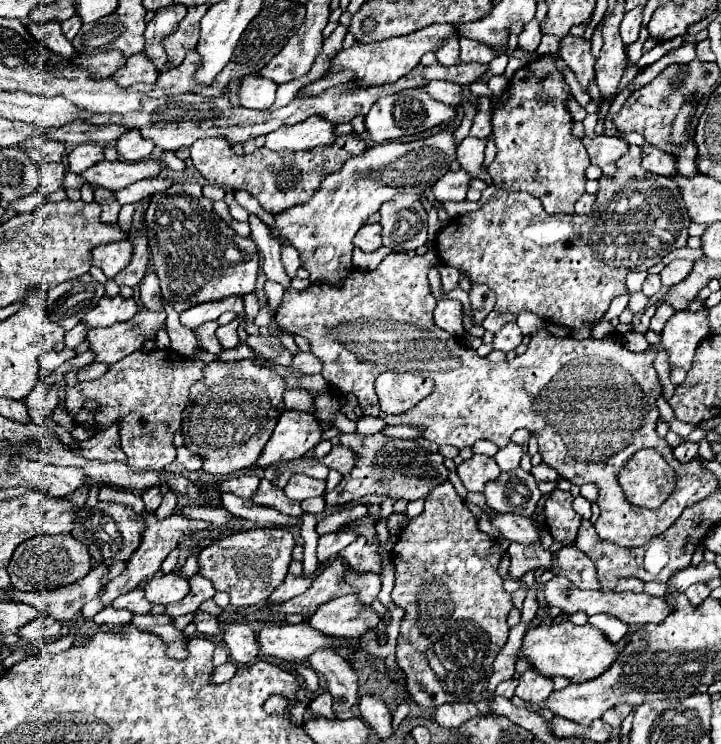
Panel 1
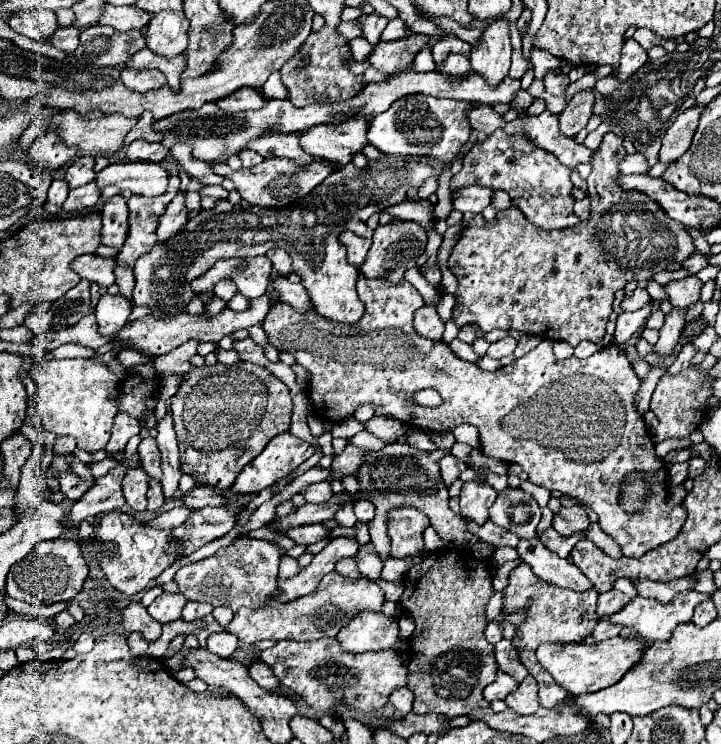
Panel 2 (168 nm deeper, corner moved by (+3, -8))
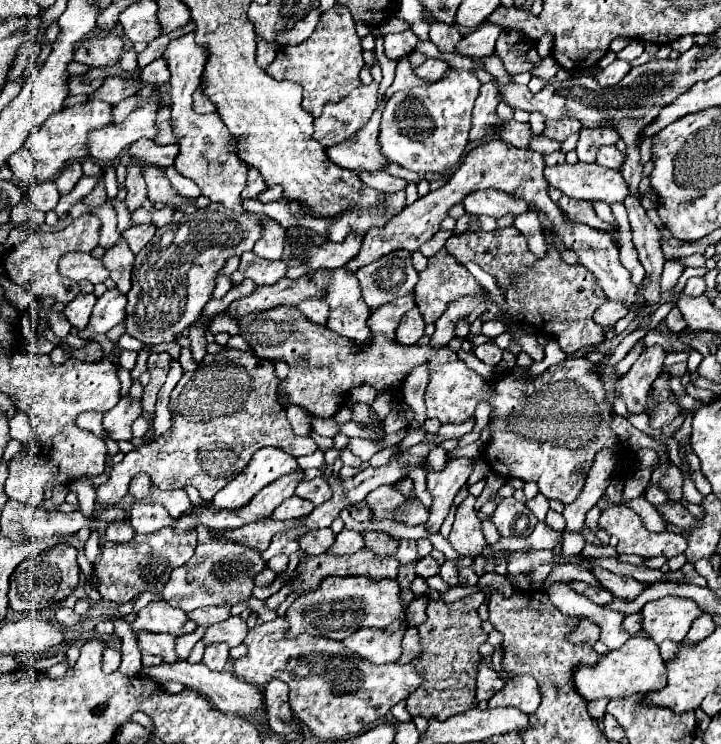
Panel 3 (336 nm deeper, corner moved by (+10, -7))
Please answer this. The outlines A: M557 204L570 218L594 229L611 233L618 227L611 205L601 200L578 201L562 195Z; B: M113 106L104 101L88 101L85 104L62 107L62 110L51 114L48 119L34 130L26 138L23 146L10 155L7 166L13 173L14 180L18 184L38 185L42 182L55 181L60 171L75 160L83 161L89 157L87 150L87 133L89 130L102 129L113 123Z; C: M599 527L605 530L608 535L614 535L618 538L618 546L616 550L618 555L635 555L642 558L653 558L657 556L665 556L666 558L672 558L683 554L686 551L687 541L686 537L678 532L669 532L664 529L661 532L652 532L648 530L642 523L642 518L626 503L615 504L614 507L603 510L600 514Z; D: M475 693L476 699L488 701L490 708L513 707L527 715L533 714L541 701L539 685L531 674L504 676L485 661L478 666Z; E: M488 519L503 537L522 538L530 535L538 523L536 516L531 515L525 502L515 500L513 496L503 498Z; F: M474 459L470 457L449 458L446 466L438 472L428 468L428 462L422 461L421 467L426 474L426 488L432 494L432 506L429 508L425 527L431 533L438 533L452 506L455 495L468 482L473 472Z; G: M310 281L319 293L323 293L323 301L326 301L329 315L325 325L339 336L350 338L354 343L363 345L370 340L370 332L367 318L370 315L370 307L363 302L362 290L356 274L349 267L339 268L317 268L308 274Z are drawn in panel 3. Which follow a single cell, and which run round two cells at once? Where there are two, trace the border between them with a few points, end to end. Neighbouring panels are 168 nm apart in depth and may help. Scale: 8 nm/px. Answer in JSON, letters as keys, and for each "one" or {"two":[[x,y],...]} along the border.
{"A":{"two":[[591,201],[593,211],[614,228]]},"B":"one","C":"one","D":{"two":[[506,676],[504,685],[489,701]]},"E":"one","F":"one","G":"one"}

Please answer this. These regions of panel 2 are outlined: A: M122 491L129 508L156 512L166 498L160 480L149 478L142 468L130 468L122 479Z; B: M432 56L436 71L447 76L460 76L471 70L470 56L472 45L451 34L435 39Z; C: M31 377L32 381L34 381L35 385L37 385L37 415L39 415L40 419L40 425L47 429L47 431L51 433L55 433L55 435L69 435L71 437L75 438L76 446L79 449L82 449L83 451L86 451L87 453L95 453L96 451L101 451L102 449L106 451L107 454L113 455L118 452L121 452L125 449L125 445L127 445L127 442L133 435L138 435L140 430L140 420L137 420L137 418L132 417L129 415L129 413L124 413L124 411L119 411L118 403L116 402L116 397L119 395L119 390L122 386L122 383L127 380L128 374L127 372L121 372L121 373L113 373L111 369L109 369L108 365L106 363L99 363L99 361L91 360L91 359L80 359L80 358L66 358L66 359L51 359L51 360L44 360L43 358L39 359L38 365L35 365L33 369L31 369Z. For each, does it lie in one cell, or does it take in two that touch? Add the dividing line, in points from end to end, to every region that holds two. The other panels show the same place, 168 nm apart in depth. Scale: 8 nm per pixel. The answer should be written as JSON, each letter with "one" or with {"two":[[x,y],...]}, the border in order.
{"A":{"two":[[149,478],[145,494],[147,499],[146,509]]},"B":{"two":[[469,56],[452,53],[441,63],[436,64]]},"C":{"two":[[120,412],[112,420],[110,436],[104,450]]}}

